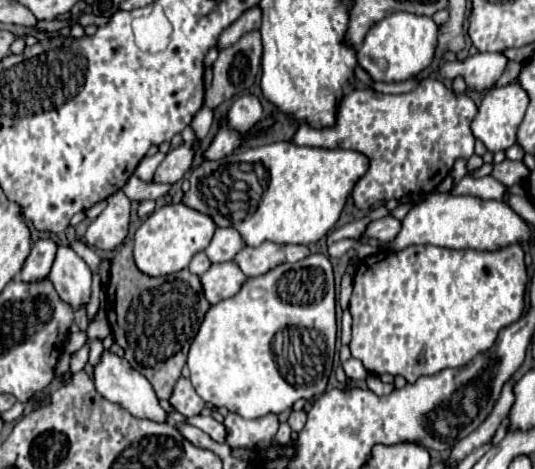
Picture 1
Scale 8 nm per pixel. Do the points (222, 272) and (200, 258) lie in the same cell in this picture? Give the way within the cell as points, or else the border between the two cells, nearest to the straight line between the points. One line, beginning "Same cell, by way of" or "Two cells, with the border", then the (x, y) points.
Two cells, with the border (200, 276), (203, 275), (203, 273), (206, 273), (212, 264)

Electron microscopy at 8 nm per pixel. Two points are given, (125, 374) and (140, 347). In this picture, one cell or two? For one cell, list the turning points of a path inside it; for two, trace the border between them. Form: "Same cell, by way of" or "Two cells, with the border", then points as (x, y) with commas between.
Two cells, with the border (124, 357), (133, 366), (133, 369), (136, 369), (149, 380), (149, 383), (153, 386), (153, 391), (155, 391), (160, 400)

